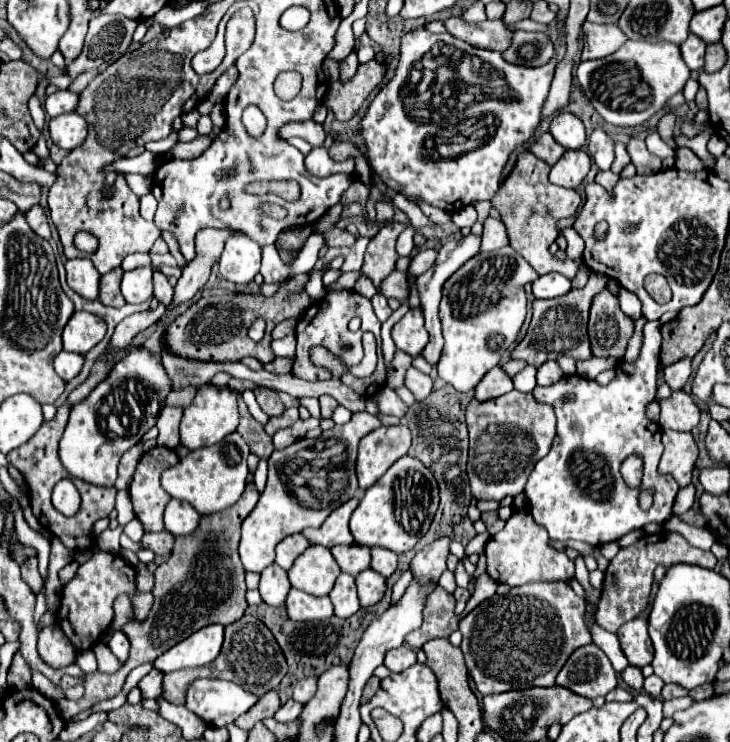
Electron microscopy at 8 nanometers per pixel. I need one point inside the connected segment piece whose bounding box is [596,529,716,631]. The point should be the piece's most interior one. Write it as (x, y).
(628, 581)

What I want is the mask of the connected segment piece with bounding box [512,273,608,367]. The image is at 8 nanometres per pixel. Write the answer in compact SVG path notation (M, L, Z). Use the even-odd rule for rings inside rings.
M592 273L586 287L582 289L570 289L566 295L556 297L556 299L536 299L534 301L534 315L528 327L526 337L518 343L518 347L512 351L512 359L524 359L528 365L540 367L548 359L558 359L562 355L574 357L574 359L590 359L592 349L586 333L586 323L588 323L588 309L592 297L606 287L608 279L604 275Z

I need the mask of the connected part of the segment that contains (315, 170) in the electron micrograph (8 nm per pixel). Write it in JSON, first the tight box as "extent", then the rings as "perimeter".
{"extent":[306,147,354,177],"perimeter":[[[316,147],[308,153],[306,157],[306,169],[314,175],[314,177],[326,177],[326,175],[334,175],[334,173],[348,173],[354,175],[354,165],[340,165],[336,161],[332,161],[326,153],[324,147]]]}

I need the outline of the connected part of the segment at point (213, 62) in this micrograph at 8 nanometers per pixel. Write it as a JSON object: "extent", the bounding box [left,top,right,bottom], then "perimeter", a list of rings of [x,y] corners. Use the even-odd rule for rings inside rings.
{"extent":[192,3,242,69],"perimeter":[[[234,3],[234,7],[228,9],[228,13],[224,15],[224,19],[222,19],[220,25],[218,25],[218,35],[216,35],[216,39],[214,39],[214,43],[212,43],[212,49],[206,49],[206,51],[194,55],[194,59],[192,59],[192,67],[194,67],[194,69],[216,69],[219,66],[223,60],[223,56],[226,55],[224,31],[226,31],[228,19],[230,19],[232,13],[238,11],[240,7],[242,7],[242,3]]]}

